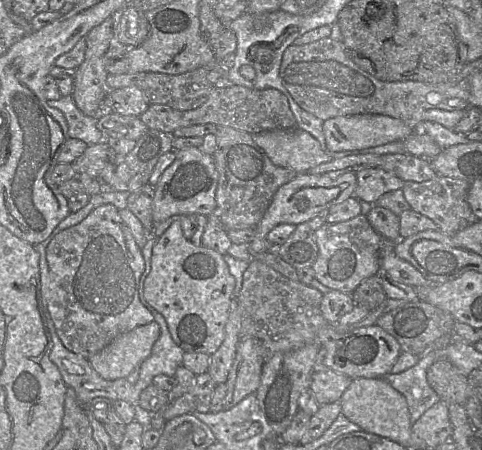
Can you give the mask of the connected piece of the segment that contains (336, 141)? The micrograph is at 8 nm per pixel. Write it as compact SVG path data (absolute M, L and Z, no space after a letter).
M359 114L327 119L323 123L323 132L328 149L340 152L402 142L413 130L390 116Z

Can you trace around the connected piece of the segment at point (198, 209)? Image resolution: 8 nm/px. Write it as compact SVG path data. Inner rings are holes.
M187 147L176 152L173 163L163 172L157 185L152 202L153 223L160 223L174 215L202 214L209 216L216 207L216 190L218 185L218 173L215 168L212 155L208 155L199 147Z

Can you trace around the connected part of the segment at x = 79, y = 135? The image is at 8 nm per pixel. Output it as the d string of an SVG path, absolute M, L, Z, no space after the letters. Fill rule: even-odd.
M62 96L58 100L47 100L47 103L63 113L68 125L69 138L80 139L88 146L105 141L105 136L96 128L97 117L82 113L72 96Z

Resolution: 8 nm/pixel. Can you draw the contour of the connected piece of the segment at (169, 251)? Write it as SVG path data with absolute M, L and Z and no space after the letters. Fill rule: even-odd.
M174 221L157 239L152 249L151 269L144 281L143 294L146 302L164 317L173 341L184 352L211 355L224 339L235 284L235 278L231 275L223 255L202 245L194 245L184 237L180 222Z

